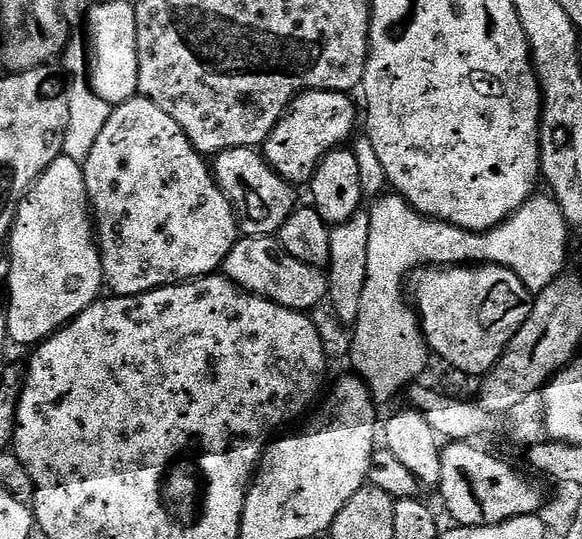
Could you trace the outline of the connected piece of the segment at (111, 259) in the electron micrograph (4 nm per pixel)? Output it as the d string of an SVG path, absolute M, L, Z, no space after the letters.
M137 96L115 107L106 124L103 125L102 132L94 140L94 148L90 148L90 156L82 165L84 187L88 193L91 213L94 215L94 233L98 239L100 259L104 269L104 285L113 295L125 298L135 294L145 294L151 290L157 290L160 286L174 286L178 282L191 282L193 278L203 278L217 273L223 267L226 256L234 248L237 238L241 237L242 226L238 221L236 207L216 183L216 175L209 159L196 150L194 144L188 139L187 132L174 119L166 116L166 112L162 112L162 108L158 108L158 104L154 104L149 98Z

